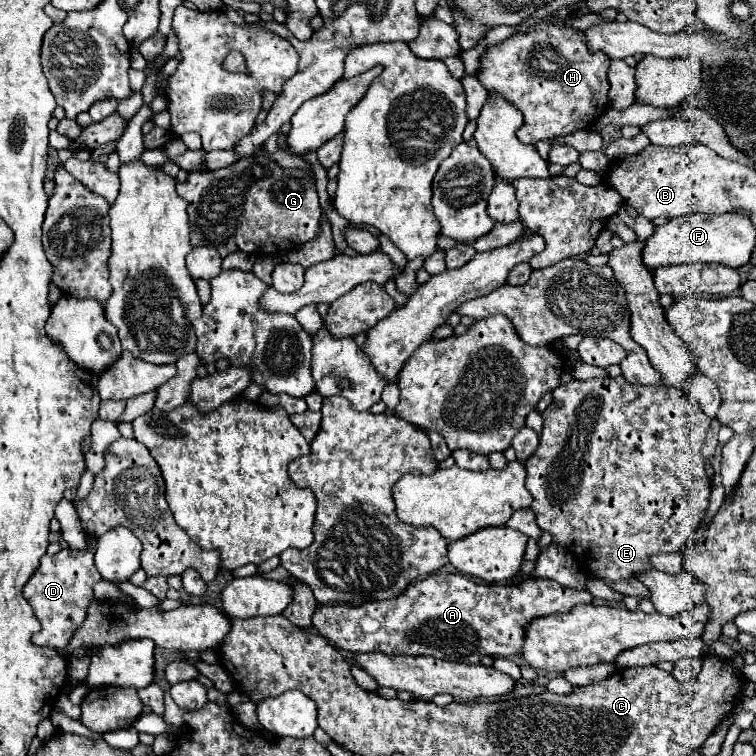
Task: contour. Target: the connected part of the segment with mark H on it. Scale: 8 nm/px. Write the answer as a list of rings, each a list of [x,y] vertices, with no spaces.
[[[546,18],[538,22],[528,32],[518,32],[504,42],[492,44],[486,48],[486,52],[480,56],[480,68],[478,68],[478,80],[488,92],[500,94],[504,100],[514,104],[524,114],[524,124],[518,130],[518,138],[524,144],[536,144],[544,138],[556,138],[566,136],[576,130],[590,128],[606,110],[608,110],[608,66],[610,58],[604,52],[592,52],[588,50],[586,38],[582,30],[574,26],[566,26],[560,18]]]

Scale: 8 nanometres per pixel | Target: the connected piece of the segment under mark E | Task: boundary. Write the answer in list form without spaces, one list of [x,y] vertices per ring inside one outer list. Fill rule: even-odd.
[[[622,376],[618,378],[604,378],[604,380],[572,380],[568,384],[560,384],[556,392],[552,392],[552,404],[542,414],[544,430],[540,436],[538,450],[526,460],[526,488],[534,496],[532,510],[536,514],[536,524],[542,532],[550,532],[554,544],[564,546],[570,550],[582,564],[582,568],[604,582],[618,582],[640,578],[642,574],[650,572],[650,556],[652,554],[670,554],[678,552],[690,538],[690,534],[702,524],[708,500],[710,500],[710,478],[706,476],[706,464],[702,456],[702,448],[706,442],[706,432],[710,428],[712,418],[708,418],[696,402],[688,402],[688,396],[680,388],[654,388],[654,386],[632,386]]]

